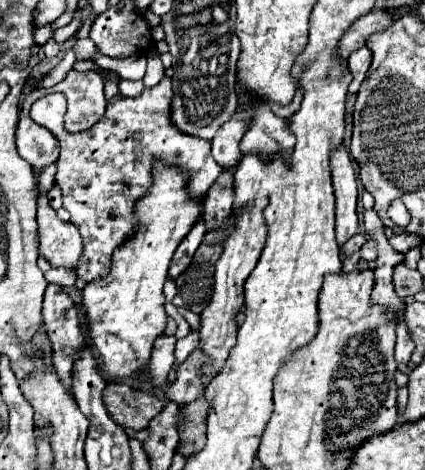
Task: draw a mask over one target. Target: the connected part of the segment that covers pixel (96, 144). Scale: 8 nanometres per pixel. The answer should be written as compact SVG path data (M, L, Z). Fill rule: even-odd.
M162 77L158 85L144 87L136 99L124 95L108 99L104 117L94 127L80 133L64 131L67 109L64 93L44 95L30 109L30 117L46 127L60 143L56 185L62 191L64 209L70 213L70 221L80 229L84 241L84 253L76 269L76 275L84 281L108 275L112 251L126 243L136 229L136 215L132 215L134 205L152 185L152 165L156 159L176 163L180 169L188 171L192 175L188 189L196 197L204 197L222 173L220 165L212 159L208 141L184 135L172 125L170 99L172 79Z

